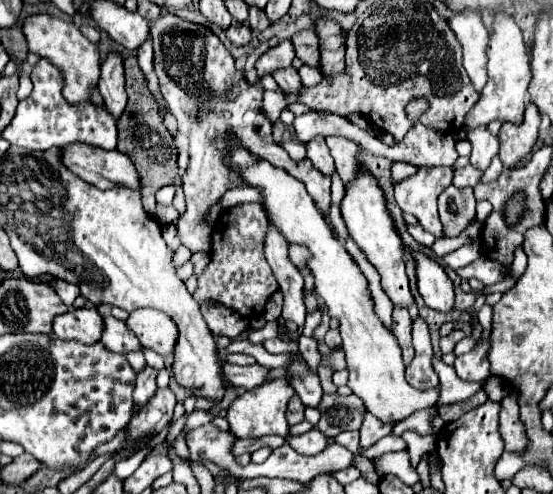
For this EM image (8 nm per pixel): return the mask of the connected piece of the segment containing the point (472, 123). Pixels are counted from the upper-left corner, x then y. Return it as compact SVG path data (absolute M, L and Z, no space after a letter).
M495 17L493 19L493 35L489 37L487 57L489 57L489 63L487 63L489 81L483 87L479 101L465 115L463 129L467 133L473 131L475 127L491 123L491 121L501 121L501 123L509 121L513 125L523 123L523 113L525 113L525 105L527 105L527 87L531 83L531 65L529 65L523 37L521 37L521 29L517 27L513 17Z

